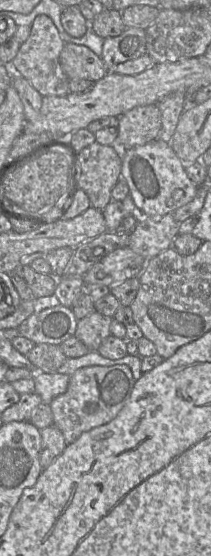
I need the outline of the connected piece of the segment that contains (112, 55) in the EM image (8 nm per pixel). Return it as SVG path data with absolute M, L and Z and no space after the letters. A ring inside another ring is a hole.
M126 27L116 36L104 39L102 60L108 72L121 63L138 58L147 53L146 31L135 27Z

